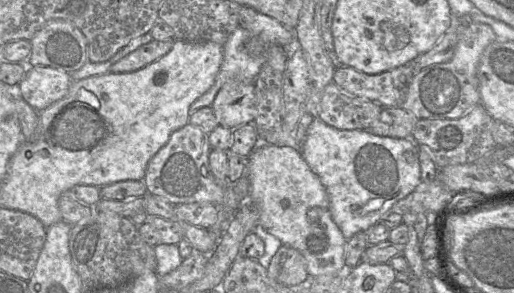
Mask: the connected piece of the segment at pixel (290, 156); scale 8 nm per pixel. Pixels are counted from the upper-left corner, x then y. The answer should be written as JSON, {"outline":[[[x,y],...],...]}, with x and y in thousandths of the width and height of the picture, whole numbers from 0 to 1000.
{"outline":[[[502,488],[481,536],[479,601],[484,618],[484,683],[504,717],[504,771],[537,805],[551,836],[580,853],[593,881],[603,942],[619,945],[671,928],[675,816],[646,747],[632,638],[603,577],[582,505]]]}

